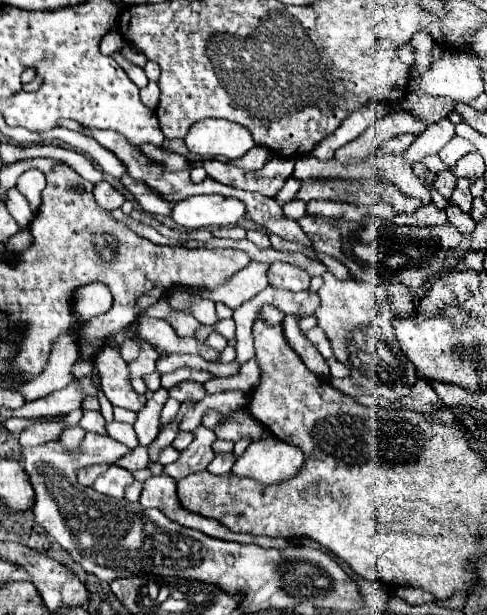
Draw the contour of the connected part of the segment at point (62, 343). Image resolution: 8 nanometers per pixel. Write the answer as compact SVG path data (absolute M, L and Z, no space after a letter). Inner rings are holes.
M65 334L57 338L53 343L47 367L42 372L42 376L18 388L18 392L24 394L26 400L38 400L70 384L74 378L70 370L78 358L78 351L78 341L73 334Z

